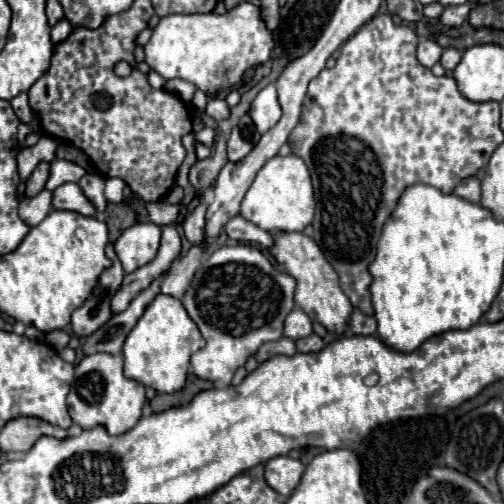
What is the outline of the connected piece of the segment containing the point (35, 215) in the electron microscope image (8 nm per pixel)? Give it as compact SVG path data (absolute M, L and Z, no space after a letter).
M44 189L36 197L20 201L20 217L30 227L38 225L52 211L52 191Z

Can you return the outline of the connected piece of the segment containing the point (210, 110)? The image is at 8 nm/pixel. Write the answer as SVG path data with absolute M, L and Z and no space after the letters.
M208 99L208 103L206 103L206 115L208 117L212 117L212 119L216 119L216 121L220 121L220 119L226 119L228 117L228 113L230 113L230 109L228 109L228 105L222 101L222 99Z

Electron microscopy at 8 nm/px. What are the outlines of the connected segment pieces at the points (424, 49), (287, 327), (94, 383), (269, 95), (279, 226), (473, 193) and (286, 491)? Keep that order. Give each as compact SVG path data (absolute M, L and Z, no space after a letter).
M422 39L418 43L418 61L424 65L424 67L432 67L434 63L438 63L440 55L442 55L442 47L432 41L432 39Z
M294 307L292 313L284 321L284 335L296 341L296 339L308 337L308 333L312 333L310 317L300 307Z
M94 353L94 355L86 355L76 365L76 375L68 393L68 413L72 421L82 429L94 429L102 425L106 433L122 435L138 423L144 401L146 401L144 385L132 379L126 379L122 375L120 355L114 357L108 353Z
M268 85L252 101L250 117L252 117L258 133L264 135L268 129L272 129L272 125L276 125L280 115L282 115L282 111L280 111L278 99L276 99L276 89L274 89L274 85Z
M276 155L266 161L258 171L252 187L248 189L240 215L264 231L302 231L314 217L314 193L310 173L304 161L296 155Z
M468 177L468 179L464 179L464 181L454 189L454 193L456 193L458 197L464 197L464 199L472 201L472 203L478 203L478 201L480 201L480 181L478 181L478 177Z
M274 457L264 463L264 477L266 483L280 495L288 497L296 485L300 483L300 477L304 473L304 465L298 459L292 457Z

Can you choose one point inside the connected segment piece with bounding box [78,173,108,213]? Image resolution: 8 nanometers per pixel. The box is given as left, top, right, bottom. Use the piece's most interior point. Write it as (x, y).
(93, 185)

